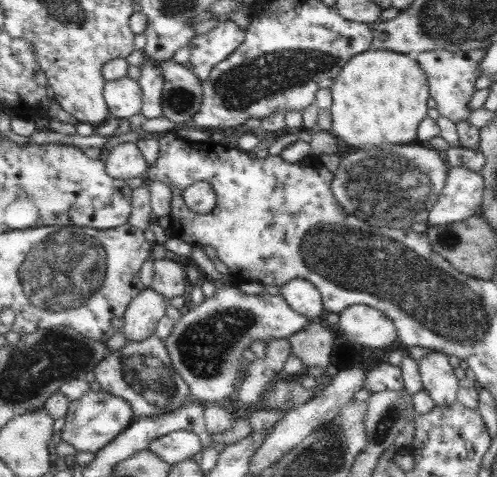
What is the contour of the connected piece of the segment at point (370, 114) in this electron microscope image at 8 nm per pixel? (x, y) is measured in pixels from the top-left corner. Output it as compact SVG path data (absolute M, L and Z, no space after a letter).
M367 49L365 52L353 55L341 67L331 91L331 132L345 146L353 149L363 147L377 147L383 143L407 144L417 142L416 130L425 116L432 114L427 106L428 99L427 79L425 73L419 68L412 55L401 54L389 49Z

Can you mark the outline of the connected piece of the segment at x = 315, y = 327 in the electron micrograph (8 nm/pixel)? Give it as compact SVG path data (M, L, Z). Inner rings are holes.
M321 320L308 322L286 340L290 354L299 358L304 368L319 366L324 369L328 365L333 335Z

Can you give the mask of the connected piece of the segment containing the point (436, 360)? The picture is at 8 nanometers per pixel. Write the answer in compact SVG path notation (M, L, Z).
M431 351L419 358L418 373L422 389L435 405L448 405L456 400L457 378L447 363L447 355Z

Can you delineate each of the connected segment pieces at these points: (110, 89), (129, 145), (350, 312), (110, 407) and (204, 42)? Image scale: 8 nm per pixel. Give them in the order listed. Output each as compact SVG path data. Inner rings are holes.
M133 78L108 81L104 94L111 115L123 119L142 114L143 90Z
M123 142L112 147L105 164L112 177L123 180L144 179L150 167L139 146L133 142Z
M349 305L338 313L338 327L351 344L385 348L397 338L393 323L376 308Z
M102 388L98 391L87 392L85 396L73 402L73 405L61 430L62 440L69 442L78 452L85 454L100 452L134 422L133 407L120 396L104 391Z
M227 20L218 22L206 34L193 36L189 40L189 60L183 64L201 82L208 78L209 71L217 64L228 61L233 56L235 48L244 43L245 31L241 31L237 24Z

